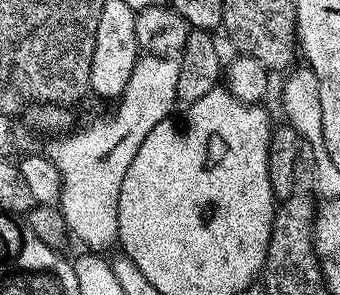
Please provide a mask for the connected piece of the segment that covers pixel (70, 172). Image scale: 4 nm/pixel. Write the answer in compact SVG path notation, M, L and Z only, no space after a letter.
M138 56L113 117L99 122L94 129L70 132L65 135L70 137L47 149L61 173L59 206L66 217L66 227L85 244L86 250L106 251L118 244L119 187L123 187L123 175L127 175L127 167L131 167L131 159L135 159L151 127L163 123L172 114L169 112L173 105L178 104L177 66L178 62L168 57Z

